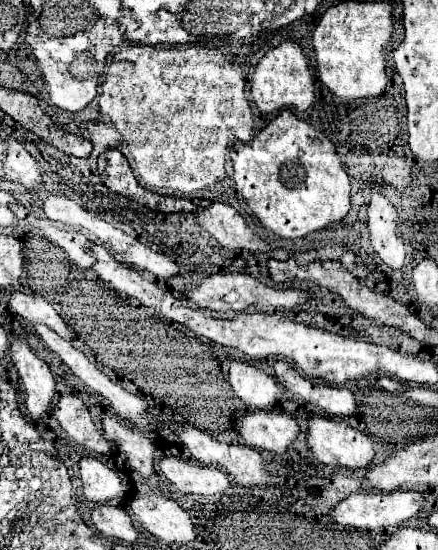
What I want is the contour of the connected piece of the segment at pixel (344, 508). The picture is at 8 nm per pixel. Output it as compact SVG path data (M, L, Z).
M396 490L396 492L372 492L372 494L350 494L342 502L338 502L330 510L330 518L334 524L354 530L372 530L372 528L386 528L398 526L400 522L416 516L422 508L422 494L414 490Z

